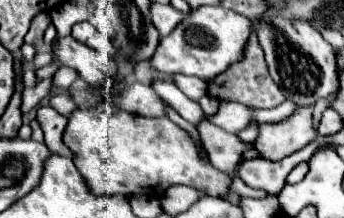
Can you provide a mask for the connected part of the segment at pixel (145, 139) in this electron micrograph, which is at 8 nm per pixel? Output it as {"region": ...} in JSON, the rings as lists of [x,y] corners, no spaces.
{"region":[[[102,108],[98,112],[82,112],[74,110],[74,114],[68,120],[66,132],[64,132],[64,144],[72,148],[76,154],[74,164],[78,164],[78,170],[82,176],[86,176],[86,182],[90,184],[90,190],[94,194],[124,194],[124,196],[134,196],[134,194],[146,194],[146,196],[164,196],[164,192],[170,186],[184,184],[192,186],[208,196],[214,198],[228,198],[232,178],[226,172],[218,172],[208,158],[200,156],[202,144],[194,142],[186,130],[182,130],[178,124],[170,122],[168,118],[144,118],[128,112],[116,112],[116,114],[106,114]]]}

